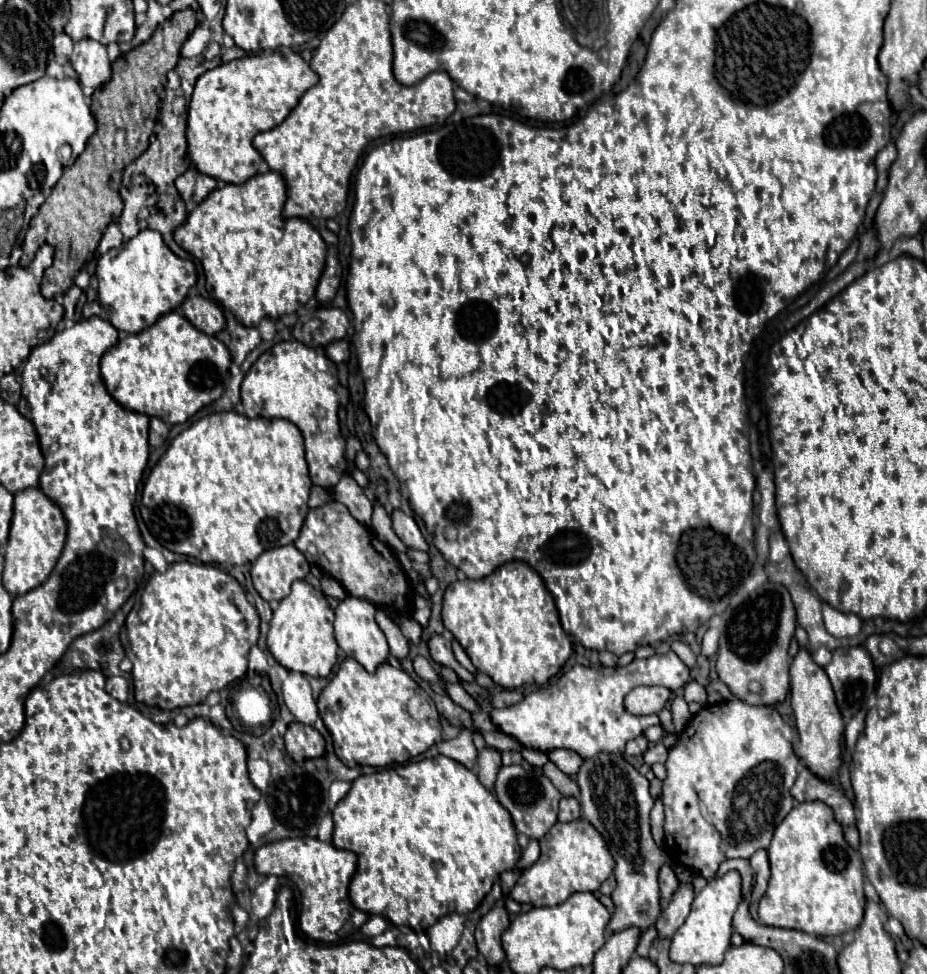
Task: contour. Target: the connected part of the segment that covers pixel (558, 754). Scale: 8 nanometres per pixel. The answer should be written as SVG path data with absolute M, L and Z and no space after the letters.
M563 748L551 750L551 752L547 752L547 756L549 756L549 760L555 762L555 766L557 766L561 772L565 772L567 776L575 776L575 772L579 770L579 764L583 764L583 758L581 758L577 752L563 750Z

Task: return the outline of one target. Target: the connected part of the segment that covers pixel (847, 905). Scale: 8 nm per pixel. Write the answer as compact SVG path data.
M815 802L797 804L787 814L787 818L777 826L773 840L767 848L767 854L771 864L771 878L769 878L767 892L759 902L761 924L801 930L813 936L841 936L845 932L855 930L861 924L863 910L865 910L861 858L845 842L843 828L839 828L827 804L815 804Z

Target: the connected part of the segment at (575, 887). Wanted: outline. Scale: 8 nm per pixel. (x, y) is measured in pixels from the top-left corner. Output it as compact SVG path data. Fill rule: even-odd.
M583 818L567 824L557 822L539 840L539 844L541 844L539 860L519 876L515 888L511 890L511 898L519 904L523 902L533 906L561 904L575 892L595 892L601 886L601 882L613 872L615 862L607 850L605 840Z

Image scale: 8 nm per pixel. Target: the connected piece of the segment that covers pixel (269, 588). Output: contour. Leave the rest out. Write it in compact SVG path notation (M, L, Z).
M279 546L263 552L251 566L251 580L263 600L283 600L291 592L295 580L303 580L309 562L293 546Z

